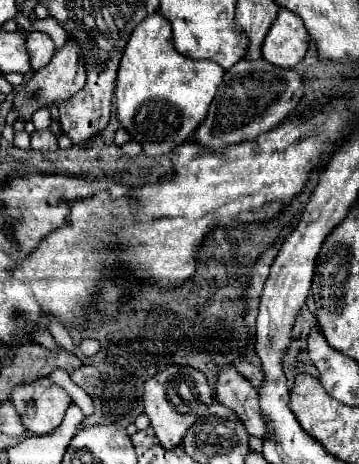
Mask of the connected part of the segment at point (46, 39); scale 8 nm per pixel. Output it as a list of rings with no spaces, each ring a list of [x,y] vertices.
[[[32,31],[26,45],[28,45],[28,53],[30,53],[30,61],[32,61],[34,71],[42,69],[52,59],[52,53],[56,51],[52,37],[42,31]]]

